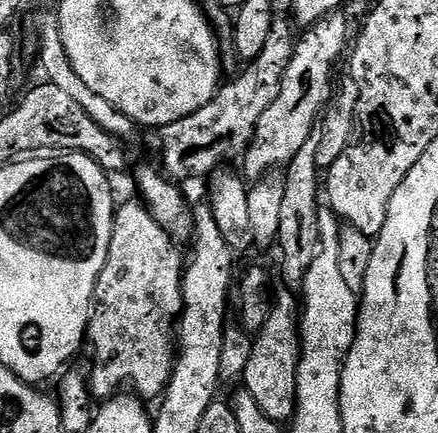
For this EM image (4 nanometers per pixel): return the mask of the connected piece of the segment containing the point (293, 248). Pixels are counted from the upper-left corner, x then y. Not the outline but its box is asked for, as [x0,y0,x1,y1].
[276,125,324,289]

